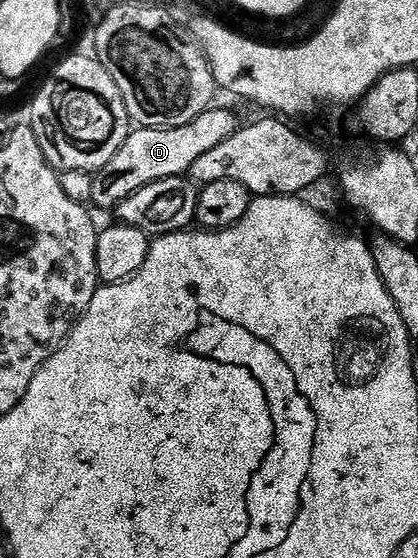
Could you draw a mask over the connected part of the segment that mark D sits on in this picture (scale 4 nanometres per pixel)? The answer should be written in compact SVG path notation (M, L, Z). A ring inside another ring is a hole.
M211 106L201 112L192 122L175 128L143 128L135 127L130 137L116 150L112 162L104 166L102 171L94 176L93 203L102 208L117 209L118 205L128 199L136 190L148 186L152 182L160 182L164 178L184 176L189 173L192 162L201 158L207 150L220 146L240 127L237 120L226 108Z

